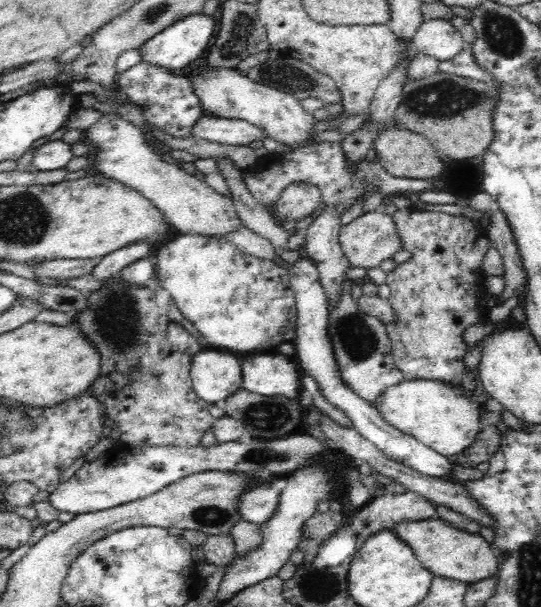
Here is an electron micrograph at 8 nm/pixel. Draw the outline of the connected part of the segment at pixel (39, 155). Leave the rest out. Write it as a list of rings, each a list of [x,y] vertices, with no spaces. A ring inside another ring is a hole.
[[[60,138],[39,146],[34,151],[31,164],[34,170],[56,170],[64,168],[73,157],[71,144]]]

